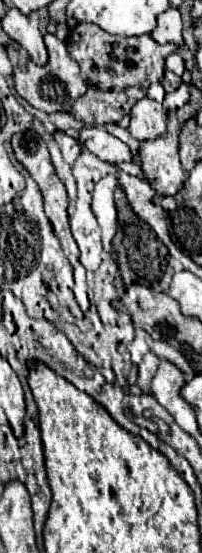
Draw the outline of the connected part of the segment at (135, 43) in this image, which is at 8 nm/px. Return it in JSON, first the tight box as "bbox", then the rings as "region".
{"bbox":[66,24,178,124],"region":[[[78,24],[66,38],[68,54],[78,62],[82,76],[88,82],[84,96],[76,100],[70,114],[86,124],[118,122],[130,114],[136,100],[146,96],[146,88],[164,76],[164,58],[178,50],[178,46],[160,46],[148,34],[144,36],[116,36],[100,30],[100,26]]]}

